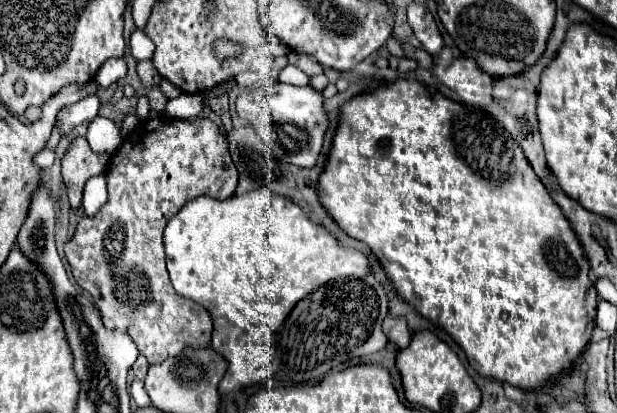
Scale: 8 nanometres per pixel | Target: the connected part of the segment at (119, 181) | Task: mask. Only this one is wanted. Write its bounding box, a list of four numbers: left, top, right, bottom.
[64,117,238,363]

